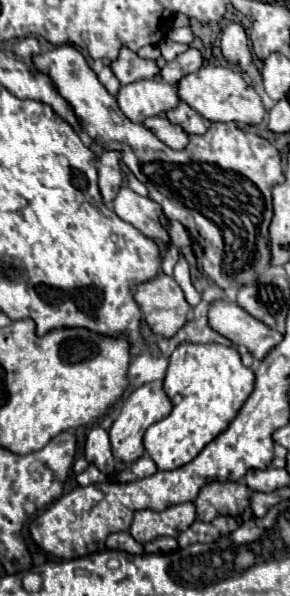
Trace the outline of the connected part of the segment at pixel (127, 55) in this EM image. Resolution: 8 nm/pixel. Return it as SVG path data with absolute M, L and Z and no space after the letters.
M126 46L120 48L120 54L114 62L110 62L110 68L122 86L144 78L154 78L158 74L158 66L154 60L144 60Z

